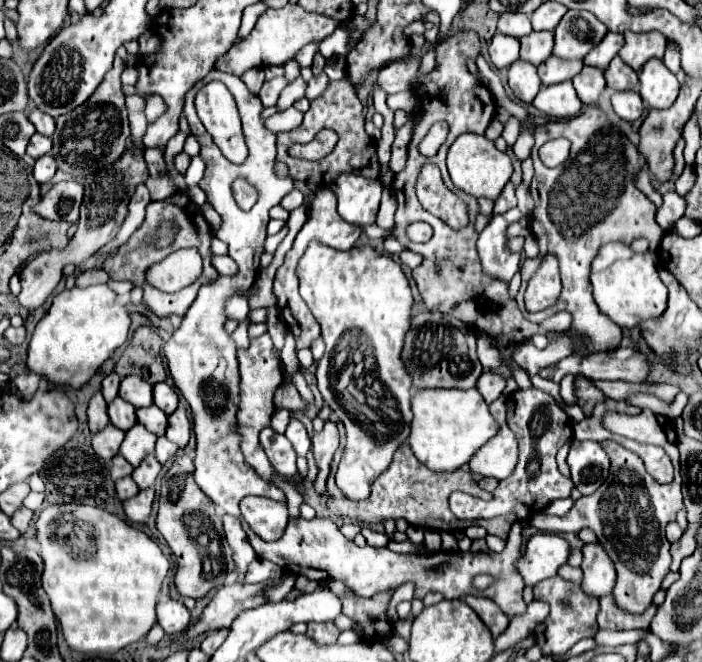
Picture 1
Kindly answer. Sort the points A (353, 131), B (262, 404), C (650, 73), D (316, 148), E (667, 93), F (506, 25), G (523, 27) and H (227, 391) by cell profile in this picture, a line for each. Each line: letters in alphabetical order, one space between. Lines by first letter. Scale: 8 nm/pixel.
A
B
C E
D
F G
H

